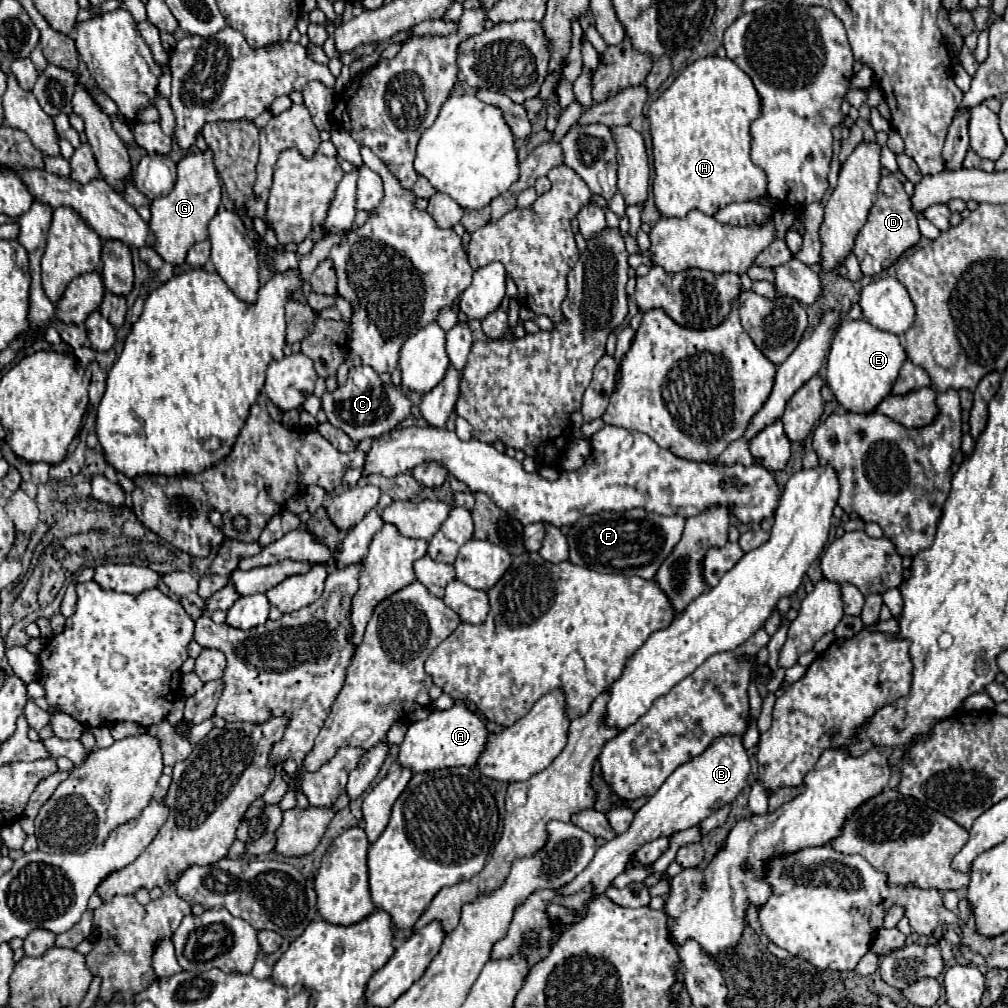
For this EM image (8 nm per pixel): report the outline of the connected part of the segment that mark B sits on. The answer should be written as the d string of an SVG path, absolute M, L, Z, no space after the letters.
M720 735L706 747L702 755L696 755L688 763L676 767L676 771L662 783L662 787L648 799L648 803L636 811L632 827L624 835L618 835L616 839L602 845L590 865L574 881L562 887L560 893L572 895L584 889L588 883L594 883L594 893L602 895L612 885L612 881L628 867L630 855L636 853L644 843L648 843L648 839L684 831L692 825L698 825L724 805L730 805L746 787L748 773L750 757L742 743L742 735Z

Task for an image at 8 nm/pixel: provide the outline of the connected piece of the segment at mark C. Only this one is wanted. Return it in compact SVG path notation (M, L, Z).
M352 367L344 387L338 387L334 393L324 393L322 409L326 411L328 421L342 429L352 441L362 441L366 437L380 437L394 429L402 419L410 415L410 401L400 387L384 385L376 371L370 367Z

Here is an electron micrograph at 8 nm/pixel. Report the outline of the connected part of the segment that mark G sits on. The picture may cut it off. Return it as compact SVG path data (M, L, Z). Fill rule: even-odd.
M210 149L206 151L190 151L178 161L178 179L174 189L152 201L150 211L150 229L156 235L156 253L172 263L180 265L184 263L186 251L196 243L208 239L208 223L216 215L216 209L222 199L222 185L220 185L220 173L214 165L214 153Z

